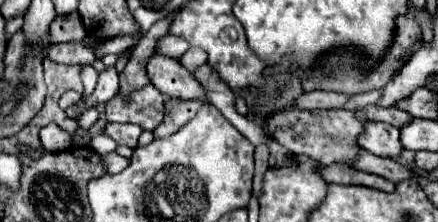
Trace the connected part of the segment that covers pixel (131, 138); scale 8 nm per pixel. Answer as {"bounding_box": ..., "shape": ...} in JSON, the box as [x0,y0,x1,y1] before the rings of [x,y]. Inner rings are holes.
{"bounding_box":[104,123,142,149],"shape":[[[110,123],[104,133],[108,137],[112,137],[118,145],[128,145],[130,149],[136,149],[138,147],[138,137],[142,133],[140,127],[132,125],[132,123],[126,123],[126,125],[118,125],[118,123]]]}

